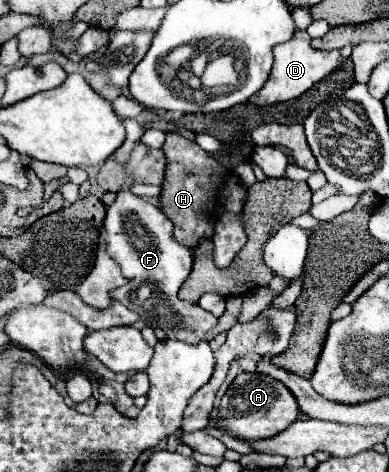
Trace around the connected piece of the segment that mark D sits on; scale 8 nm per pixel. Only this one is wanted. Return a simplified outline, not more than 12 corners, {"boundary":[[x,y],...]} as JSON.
{"boundary":[[305,30],[275,46],[265,86],[247,102],[299,98],[341,64],[339,50],[315,50]]}

